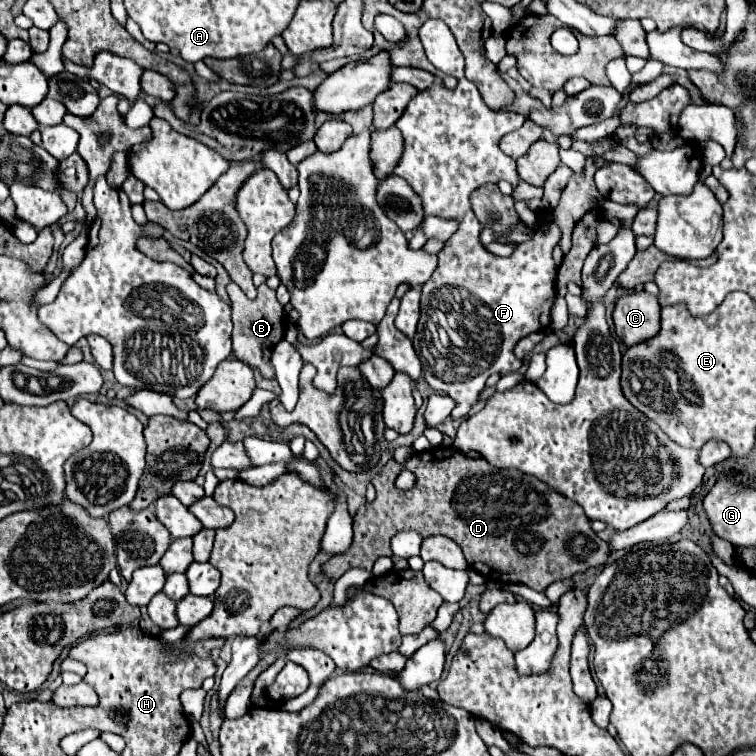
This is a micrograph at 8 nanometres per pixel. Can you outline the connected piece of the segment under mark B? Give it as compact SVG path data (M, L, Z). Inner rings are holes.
M231 282L227 286L227 295L231 299L231 309L233 309L233 357L247 363L253 369L259 369L265 379L275 379L275 369L273 365L265 359L263 351L273 349L285 335L285 309L277 301L275 291L269 289L265 283L257 287L257 297L251 301L245 297L245 293L240 287Z

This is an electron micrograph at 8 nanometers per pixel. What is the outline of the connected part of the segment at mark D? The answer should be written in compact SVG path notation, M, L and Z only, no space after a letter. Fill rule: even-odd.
M433 447L425 453L415 453L405 465L389 459L387 465L373 477L373 481L377 497L371 505L363 505L357 509L353 517L353 543L349 551L333 555L323 567L323 571L331 579L339 579L345 571L353 567L371 571L377 557L391 557L389 541L399 531L417 531L423 537L445 535L463 549L469 567L473 571L479 571L487 581L499 585L525 583L539 593L543 593L555 581L569 579L577 573L587 571L589 567L605 565L609 557L605 541L597 537L597 533L591 529L591 521L585 517L583 509L575 501L559 495L533 475L525 475L517 469L495 469L485 459L469 459L453 447ZM403 469L409 469L417 477L413 489L409 491L401 491L395 487L395 479Z

